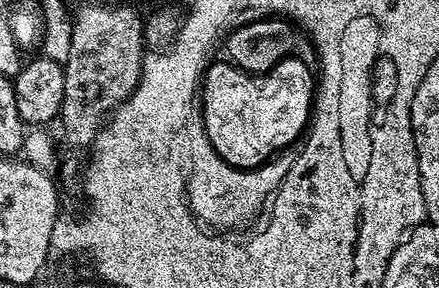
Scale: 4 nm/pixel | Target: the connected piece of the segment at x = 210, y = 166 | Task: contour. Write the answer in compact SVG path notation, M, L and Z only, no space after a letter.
M202 127L188 128L185 134L185 153L189 158L189 172L185 177L187 204L204 226L215 231L239 231L235 229L249 224L259 212L262 214L275 190L285 179L289 167L293 167L295 162L295 153L284 151L258 169L239 169L217 155Z

